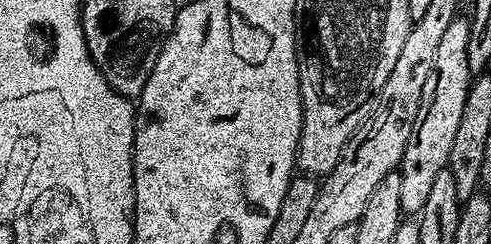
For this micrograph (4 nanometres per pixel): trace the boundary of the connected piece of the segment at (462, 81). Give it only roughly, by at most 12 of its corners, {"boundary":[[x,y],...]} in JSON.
{"boundary":[[469,17],[448,24],[420,96],[400,176],[421,214],[472,81]]}

